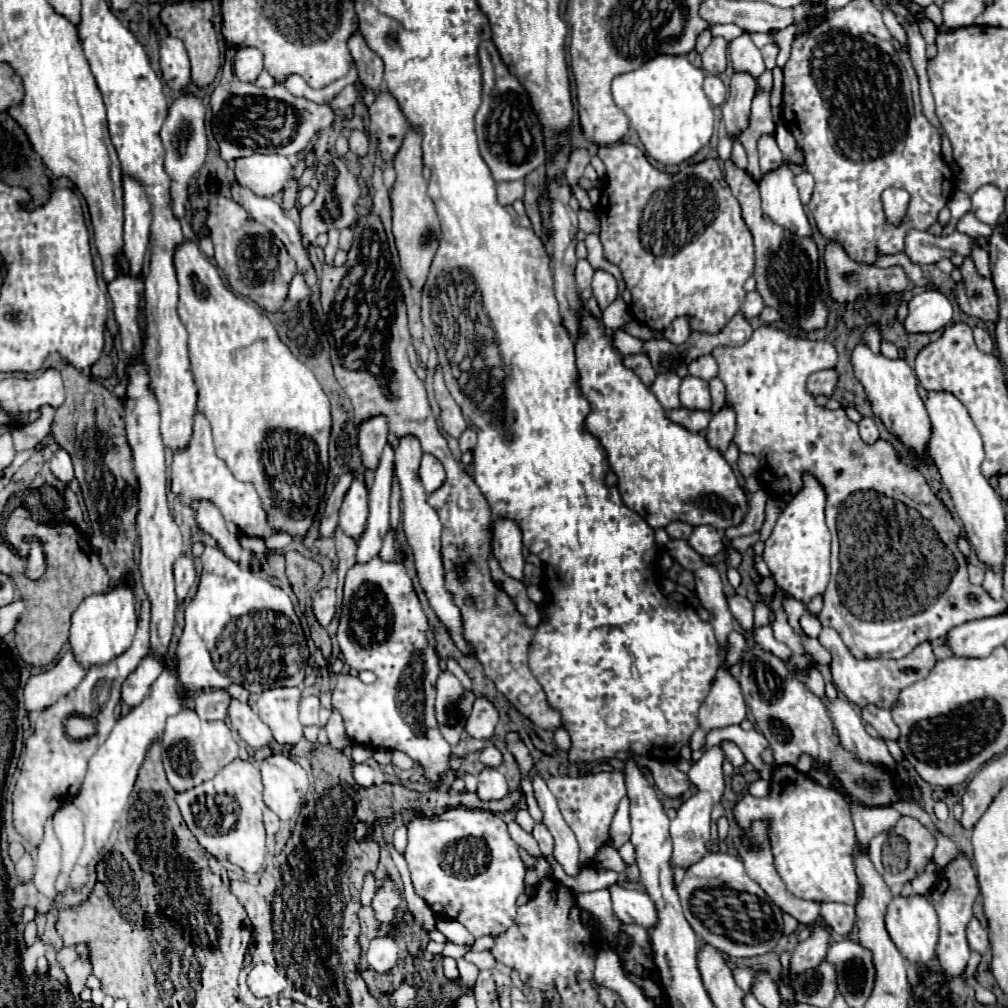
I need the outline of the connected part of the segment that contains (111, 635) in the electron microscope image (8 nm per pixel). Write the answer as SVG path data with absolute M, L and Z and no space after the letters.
M120 584L106 594L94 594L86 598L78 610L72 614L72 628L70 628L70 648L74 652L76 662L82 668L104 666L118 658L118 654L126 652L136 634L136 600L132 588Z

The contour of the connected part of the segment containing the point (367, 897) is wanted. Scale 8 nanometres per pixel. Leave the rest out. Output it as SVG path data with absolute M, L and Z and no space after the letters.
M368 872L366 874L366 880L364 880L364 888L362 888L362 904L370 904L370 900L374 898L374 892L376 892L376 876L374 872Z

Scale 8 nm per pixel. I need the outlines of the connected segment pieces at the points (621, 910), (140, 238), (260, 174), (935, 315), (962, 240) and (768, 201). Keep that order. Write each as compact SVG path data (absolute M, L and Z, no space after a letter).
M614 884L610 886L610 894L614 912L624 924L638 924L646 930L652 930L658 924L656 906L646 892Z
M124 176L124 256L128 258L128 268L130 268L128 276L132 276L132 278L142 276L144 254L148 248L150 224L152 224L152 212L150 212L150 202L146 198L142 184Z
M252 154L236 160L236 180L258 196L282 192L292 172L292 164L280 154Z
M924 290L908 302L908 318L904 328L910 334L936 332L952 324L954 302L940 290Z
M910 230L906 234L904 252L916 264L934 264L942 258L952 258L954 254L968 258L972 254L974 246L986 248L988 240L984 236L974 238L974 236L968 236L964 232L958 232L958 230L954 230L950 236L932 236L928 232Z
M786 164L764 174L760 182L760 194L762 194L762 210L774 224L798 236L812 236L804 204L798 198L794 174Z

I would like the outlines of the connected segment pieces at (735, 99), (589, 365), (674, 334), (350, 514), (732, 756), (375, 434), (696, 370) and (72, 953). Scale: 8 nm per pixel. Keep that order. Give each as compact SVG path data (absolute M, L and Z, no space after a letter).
M736 72L730 82L730 96L722 104L722 120L726 124L728 136L736 138L750 124L750 104L754 98L756 84L752 76Z
M582 310L582 332L580 340L576 342L576 360L580 370L582 394L592 406L586 418L586 428L594 436L598 436L602 446L606 448L610 468L618 476L620 496L628 508L636 510L652 528L668 526L672 520L686 520L692 526L708 524L716 530L726 530L730 526L742 524L748 512L748 494L726 458L710 444L706 446L706 438L702 434L694 434L666 418L656 396L642 384L642 380L632 370L622 364L622 358L612 346L612 340L604 336L600 320L596 320L588 310Z
M676 318L668 328L666 328L666 340L674 342L674 344L682 344L686 342L690 336L690 326L686 318Z
M354 480L348 494L344 496L344 504L340 508L340 522L344 534L358 538L366 530L366 518L368 518L368 488L364 480Z
M724 740L722 744L720 744L720 748L722 748L722 752L724 752L724 758L732 764L732 766L744 766L746 764L746 758L744 758L744 754L740 752L740 748L734 744L734 742L728 742L728 740Z
M376 416L360 424L358 450L362 454L362 464L368 470L376 470L386 442L388 442L388 422L384 416Z
M706 354L702 358L696 358L690 366L688 366L688 374L694 378L702 378L702 380L712 380L718 374L718 364L716 360Z
M74 944L66 946L58 952L58 962L68 974L70 990L78 996L86 988L86 978L92 974L92 960L90 960L90 944Z

